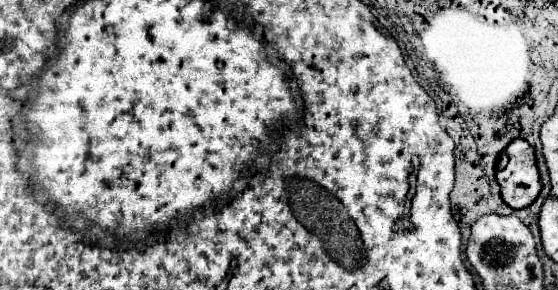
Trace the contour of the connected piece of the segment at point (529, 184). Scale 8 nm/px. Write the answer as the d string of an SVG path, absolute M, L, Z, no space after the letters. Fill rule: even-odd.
M514 139L506 147L508 163L504 169L496 171L496 181L500 185L500 195L512 209L524 209L538 197L542 185L536 167L534 147L524 139Z

